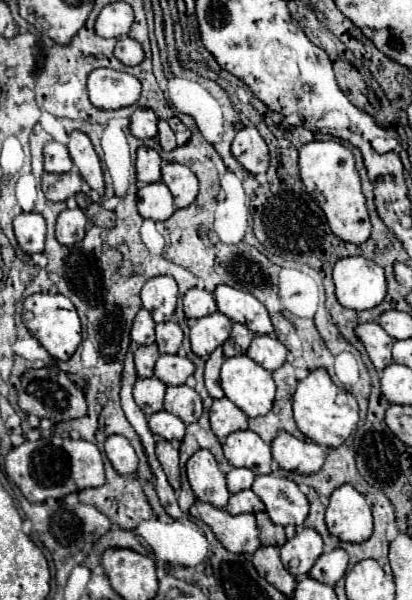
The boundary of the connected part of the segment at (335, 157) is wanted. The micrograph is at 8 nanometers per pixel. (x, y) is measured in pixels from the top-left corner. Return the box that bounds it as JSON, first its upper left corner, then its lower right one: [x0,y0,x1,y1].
[300,141,372,245]

